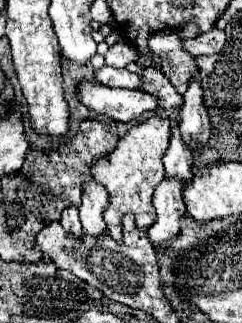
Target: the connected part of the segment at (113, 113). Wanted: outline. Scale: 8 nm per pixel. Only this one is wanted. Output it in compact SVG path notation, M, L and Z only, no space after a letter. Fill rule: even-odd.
M95 83L79 85L79 99L91 111L105 113L117 121L133 121L147 111L157 111L161 105L157 97L139 89L111 89Z

